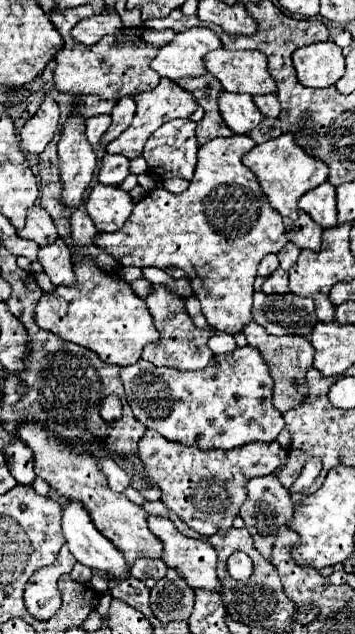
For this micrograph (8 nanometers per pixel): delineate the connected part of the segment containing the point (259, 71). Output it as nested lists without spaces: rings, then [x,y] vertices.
[[[219,48],[205,56],[205,66],[229,92],[245,92],[257,96],[273,94],[277,90],[277,82],[267,70],[265,54],[257,50],[231,52]]]

